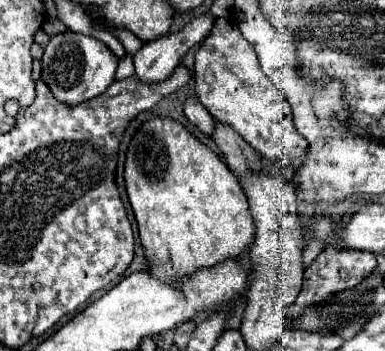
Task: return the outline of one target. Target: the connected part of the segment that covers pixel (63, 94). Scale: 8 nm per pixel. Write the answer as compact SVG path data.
M65 31L51 37L49 45L45 47L45 55L41 59L41 79L59 103L79 105L101 95L115 81L117 63L117 57L101 41L73 31Z

